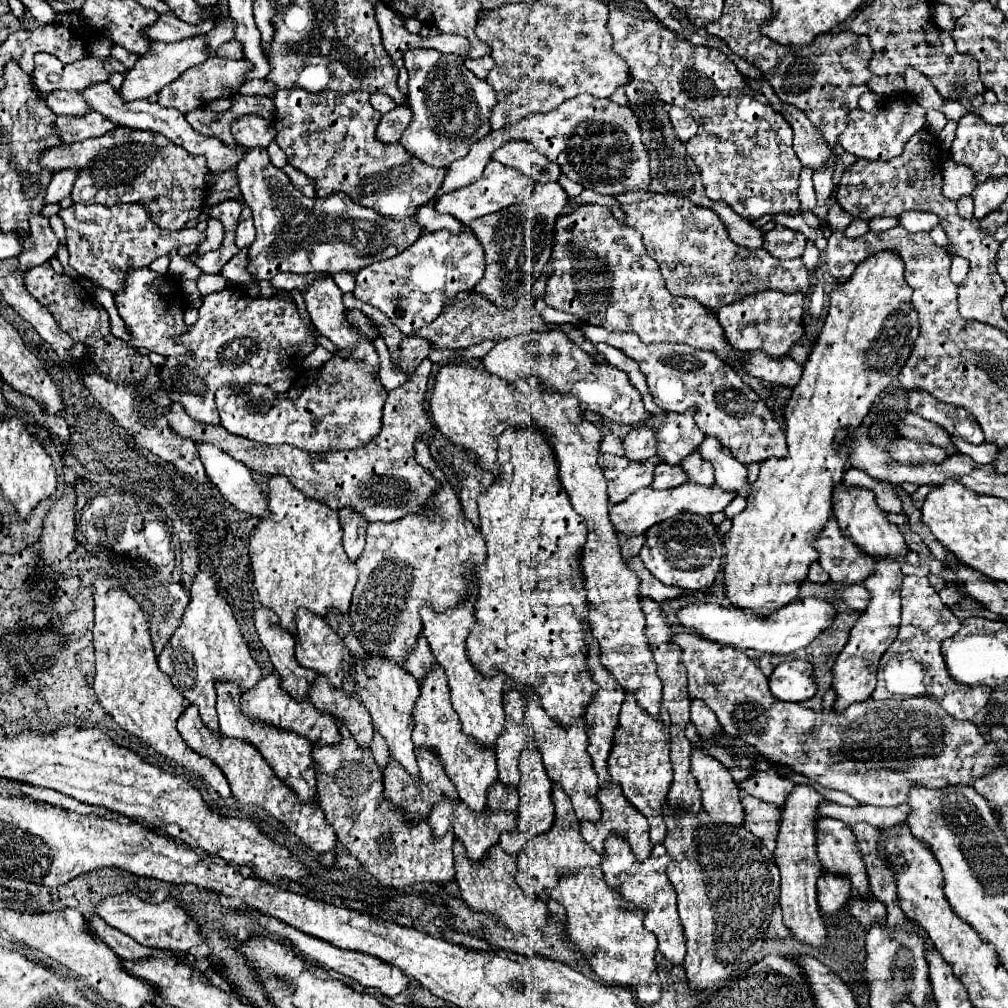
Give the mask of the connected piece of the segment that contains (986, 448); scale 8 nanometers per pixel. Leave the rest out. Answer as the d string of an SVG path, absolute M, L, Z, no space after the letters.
M953 439L953 445L955 447L959 447L959 449L963 449L963 453L967 453L975 463L983 463L983 465L987 465L987 463L991 463L995 457L995 449L997 449L997 445L993 445L993 443L983 443L983 445L969 445L969 443L965 443L963 439Z

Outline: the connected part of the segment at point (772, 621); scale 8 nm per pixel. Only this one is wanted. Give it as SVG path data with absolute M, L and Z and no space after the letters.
M805 597L803 603L801 601L789 603L779 611L775 611L771 617L759 617L753 613L745 613L743 609L735 609L735 607L727 609L717 603L695 601L681 607L675 615L685 629L695 631L709 641L717 641L737 649L755 649L761 653L785 655L785 653L795 653L801 647L807 647L821 631L825 631L831 625L835 609L831 603L819 597Z

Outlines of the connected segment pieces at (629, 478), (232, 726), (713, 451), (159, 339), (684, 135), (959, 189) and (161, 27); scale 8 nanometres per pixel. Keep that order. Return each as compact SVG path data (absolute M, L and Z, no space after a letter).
M599 455L599 467L603 469L607 487L609 487L607 489L609 501L613 505L621 503L637 489L649 487L653 481L653 469L659 461L661 461L659 457L653 457L643 463L635 463L635 461L629 461L627 457Z
M217 683L217 715L219 715L219 727L223 737L239 739L245 743L251 743L261 751L263 759L269 763L273 773L287 785L295 795L299 797L301 803L311 803L315 801L317 795L317 771L319 763L313 761L311 757L311 743L303 739L301 735L289 733L289 731L277 731L273 727L261 727L249 717L245 717L239 709L239 689L233 683Z
M707 437L699 445L699 453L705 461L709 461L715 469L715 483L723 487L723 491L737 491L737 495L745 495L749 489L747 467L731 457L731 451L725 449L717 439Z
M147 267L133 269L127 273L125 291L115 295L115 303L121 319L131 331L133 347L147 347L149 351L157 351L163 357L189 353L185 347L175 343L175 337L187 329L187 325L183 323L185 297L181 295L181 285L175 277L171 275L159 277L155 271Z
M671 107L669 109L669 117L671 117L671 123L673 123L673 129L677 133L677 137L681 141L689 141L695 133L697 133L697 123L695 119L683 109L683 107Z
M951 159L943 165L943 195L951 201L959 201L963 195L971 195L977 183L973 179L973 171L965 165L957 165Z
M163 13L159 15L157 23L145 29L145 35L149 35L153 41L163 41L163 43L175 43L179 39L189 39L191 35L205 35L207 31L211 31L215 27L213 19L205 19L199 25L191 25L181 21L175 15Z

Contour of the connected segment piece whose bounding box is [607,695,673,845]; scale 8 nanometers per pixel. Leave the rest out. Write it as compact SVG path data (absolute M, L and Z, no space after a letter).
M627 695L621 707L619 731L615 733L615 745L607 765L609 765L611 779L619 781L627 801L647 817L651 845L663 843L667 833L663 803L667 799L667 793L673 781L673 769L669 761L669 731L661 719L653 719L651 715L641 711L633 695Z

